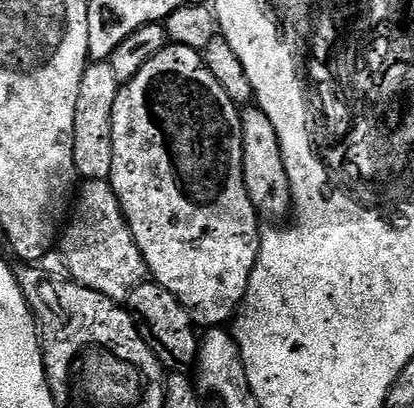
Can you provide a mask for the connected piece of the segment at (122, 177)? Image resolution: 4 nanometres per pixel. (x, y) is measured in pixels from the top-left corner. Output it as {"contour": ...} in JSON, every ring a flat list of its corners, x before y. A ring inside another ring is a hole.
{"contour":[[170,43,163,51,159,51,159,55,155,55,155,59,145,63,132,79,122,84,111,115,111,131,113,132,113,158,111,159,109,186,112,187,119,199,131,235,145,260,148,276,156,284,162,285,179,301,191,315,194,325,205,331,228,326,240,308,241,300,245,297,245,291,249,286,251,271,255,267,259,255,263,228,258,211,251,203,251,199,247,195,247,187,243,183,241,109,234,101,227,99,227,91,223,91,223,87,219,87,219,79,215,79,215,75,211,75,211,71,205,66,204,56,198,50,186,45]]}

